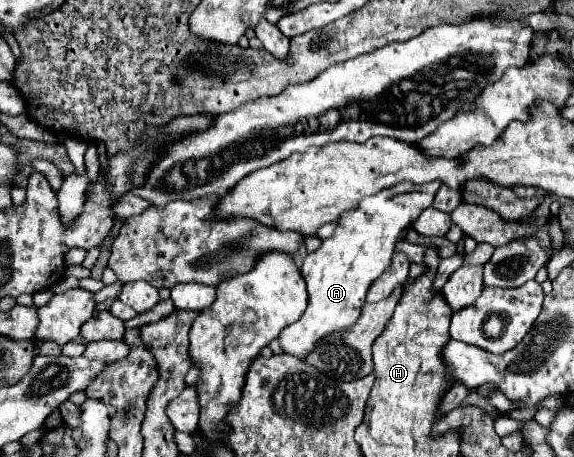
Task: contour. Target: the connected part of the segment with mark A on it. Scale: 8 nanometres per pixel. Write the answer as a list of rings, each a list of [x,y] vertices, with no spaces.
[[[400,182],[374,196],[366,196],[354,210],[338,216],[336,230],[330,238],[322,240],[322,246],[308,254],[302,262],[302,276],[308,290],[308,306],[302,316],[280,334],[280,346],[286,354],[304,358],[314,344],[326,334],[354,326],[360,308],[366,300],[366,292],[372,282],[390,266],[400,232],[428,208],[442,182],[410,184]]]

